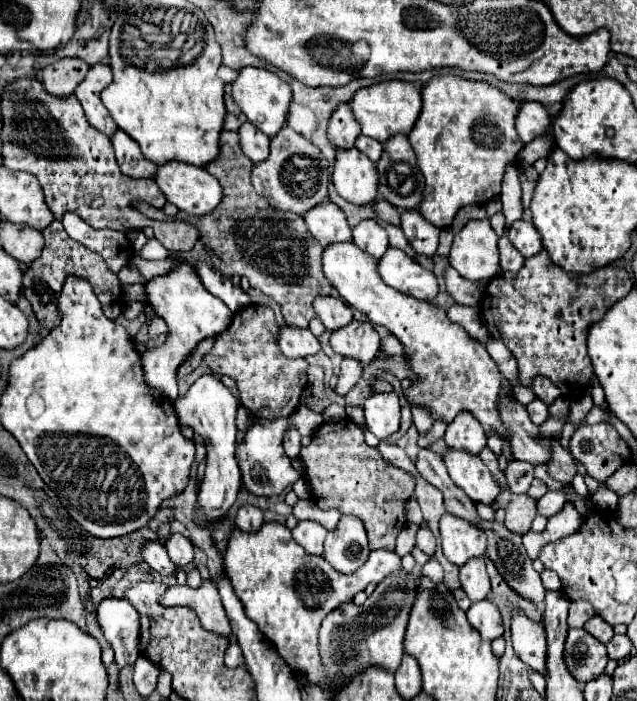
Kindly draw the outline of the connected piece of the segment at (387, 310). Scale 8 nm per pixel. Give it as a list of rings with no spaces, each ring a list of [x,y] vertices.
[[[334,243],[334,245],[326,247],[324,255],[322,255],[322,265],[324,265],[326,277],[332,281],[332,285],[338,289],[338,293],[342,295],[342,299],[350,307],[354,307],[360,313],[364,313],[370,319],[370,323],[384,325],[402,343],[404,359],[408,361],[408,369],[414,373],[412,385],[408,389],[404,389],[404,397],[408,399],[410,405],[424,407],[432,415],[434,421],[442,419],[446,423],[452,423],[458,413],[468,411],[468,413],[472,413],[482,423],[482,429],[484,429],[486,435],[498,433],[500,437],[508,439],[508,429],[504,427],[504,423],[500,419],[500,399],[502,399],[502,393],[506,397],[514,399],[514,385],[500,373],[498,365],[488,355],[488,351],[484,349],[482,343],[472,339],[466,333],[464,327],[452,323],[442,307],[432,305],[428,301],[418,301],[414,297],[402,295],[400,291],[394,291],[392,287],[388,287],[380,279],[378,259],[374,259],[366,251],[358,249],[354,243]]]

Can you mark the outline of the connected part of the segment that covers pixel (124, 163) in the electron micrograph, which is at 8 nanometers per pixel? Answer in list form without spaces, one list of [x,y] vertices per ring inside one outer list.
[[[120,129],[116,131],[116,135],[112,137],[112,145],[116,149],[116,159],[124,175],[134,177],[134,179],[154,179],[156,177],[158,165],[148,161],[142,155],[138,143],[134,143],[134,139],[130,139],[124,131]]]

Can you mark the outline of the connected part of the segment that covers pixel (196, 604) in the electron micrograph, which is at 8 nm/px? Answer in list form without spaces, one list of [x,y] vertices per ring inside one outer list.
[[[210,579],[202,581],[198,589],[192,589],[188,585],[174,585],[160,597],[160,603],[166,607],[190,607],[192,611],[196,611],[202,627],[220,637],[228,639],[232,633],[218,597],[218,589]]]

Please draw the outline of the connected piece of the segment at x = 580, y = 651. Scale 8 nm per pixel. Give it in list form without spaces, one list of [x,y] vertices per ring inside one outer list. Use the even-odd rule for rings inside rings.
[[[570,629],[566,639],[566,665],[578,683],[588,683],[604,673],[608,655],[606,645],[598,643],[588,631],[584,629]]]

